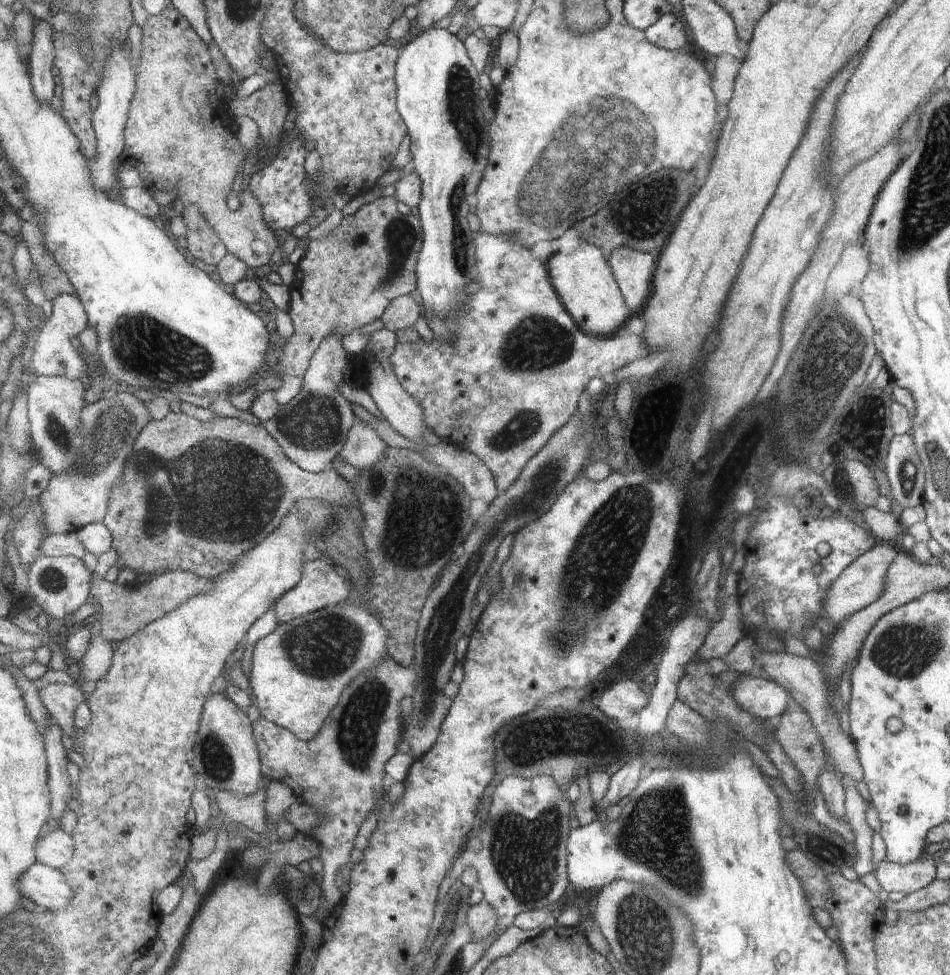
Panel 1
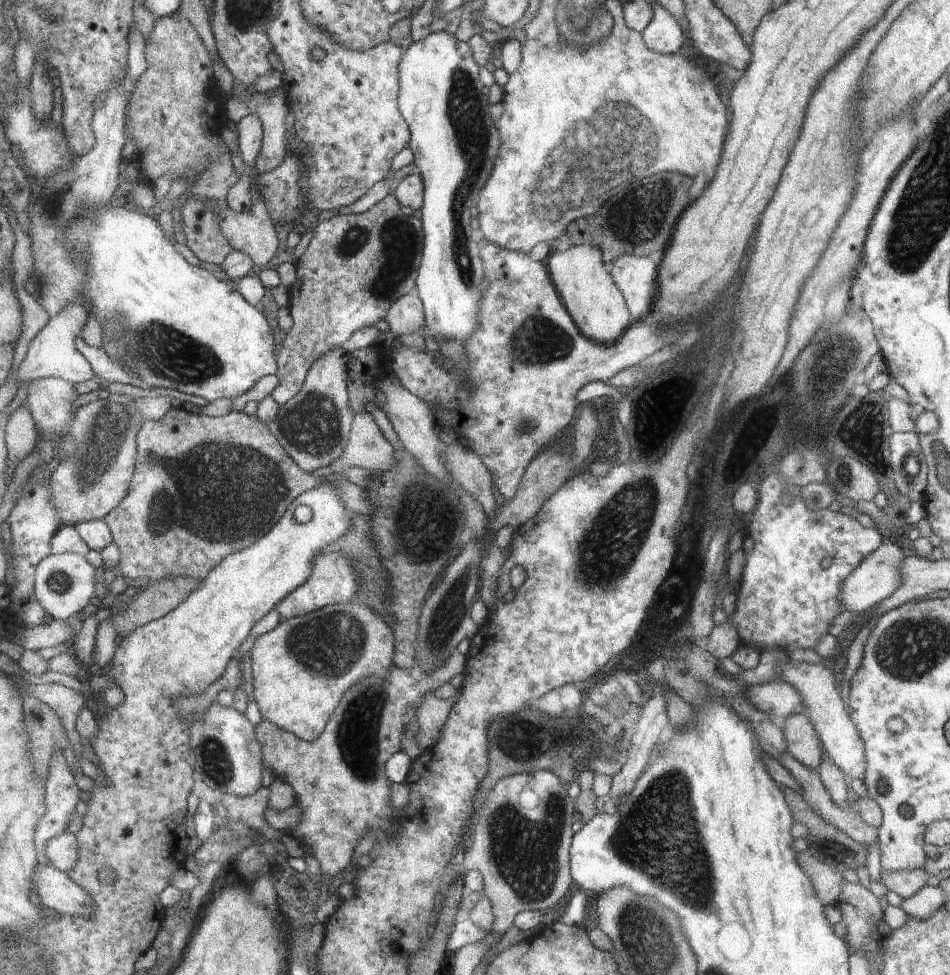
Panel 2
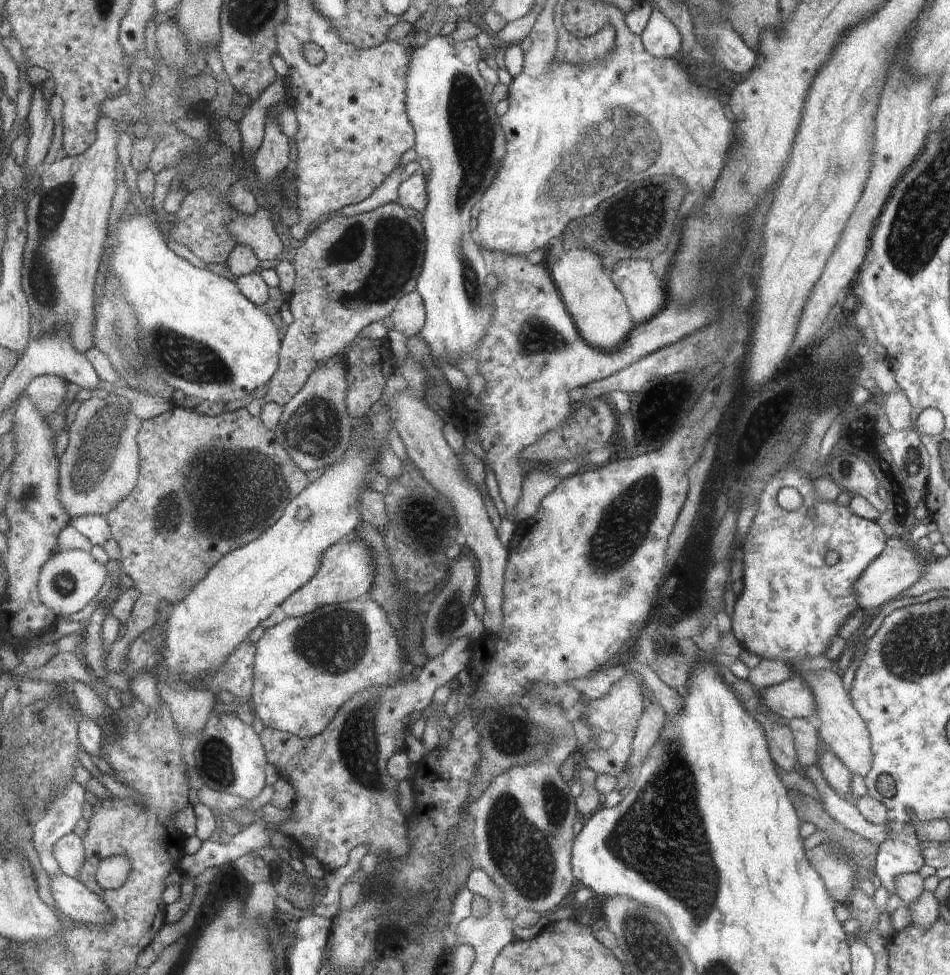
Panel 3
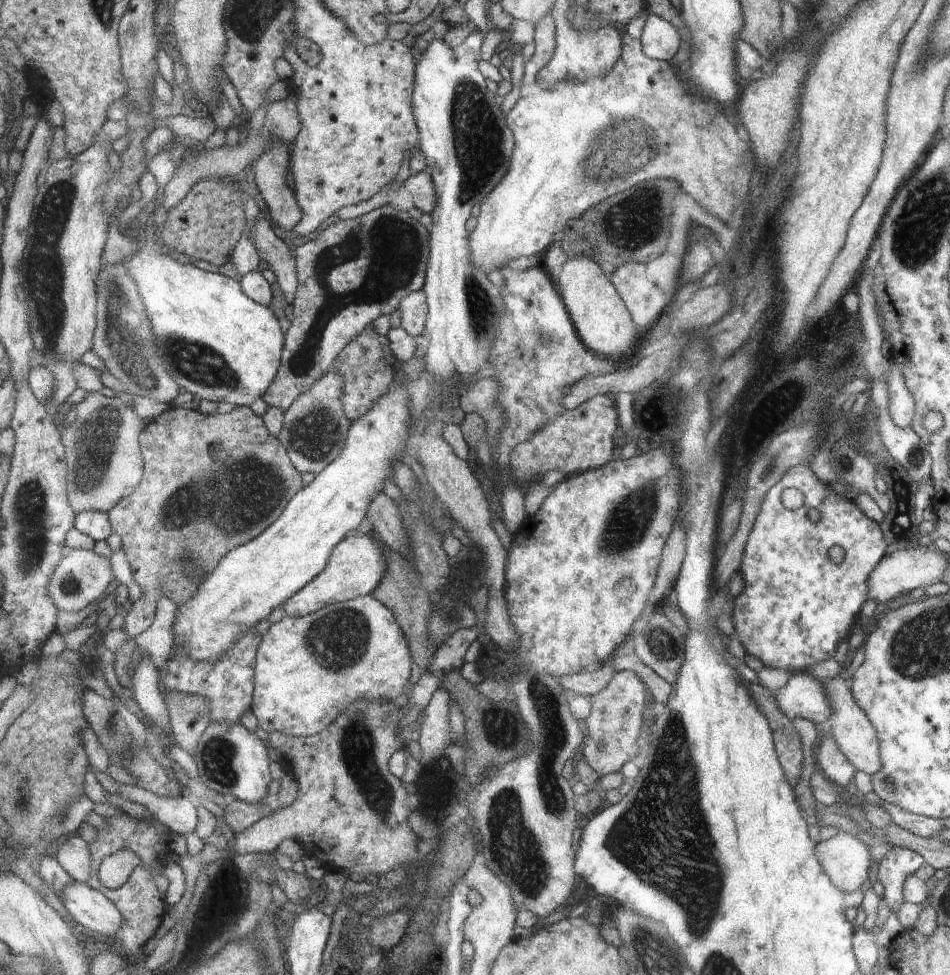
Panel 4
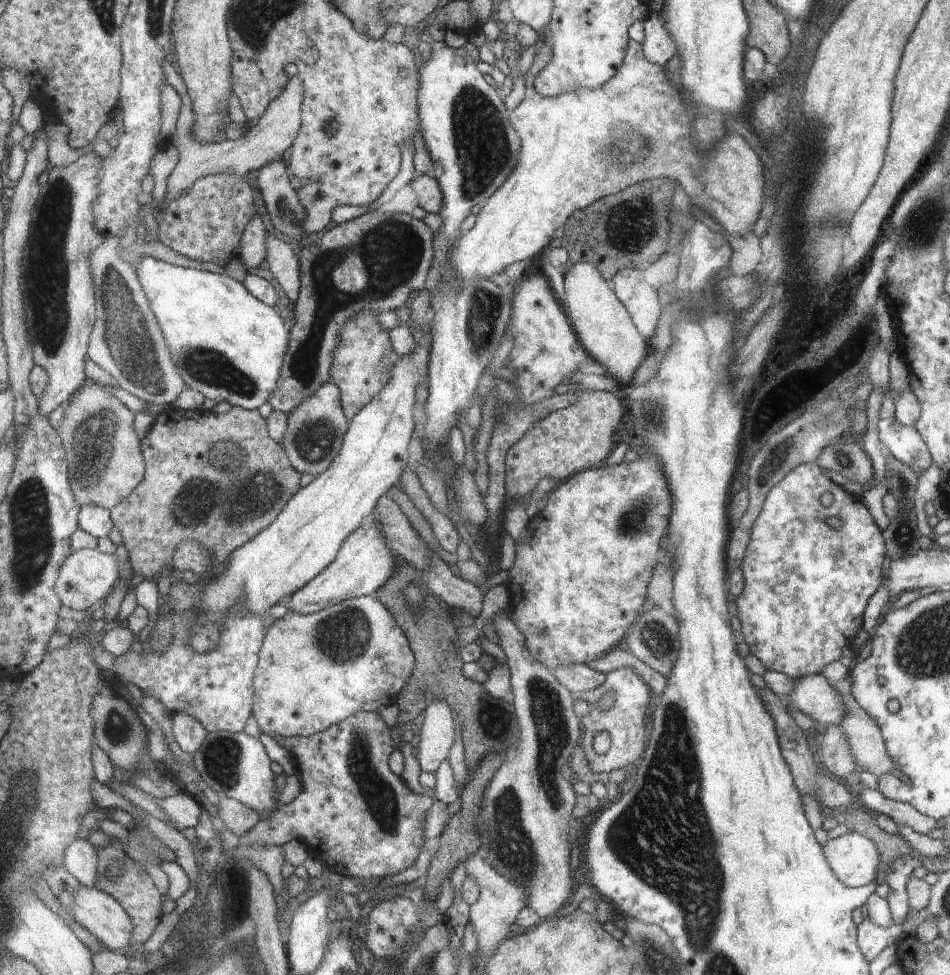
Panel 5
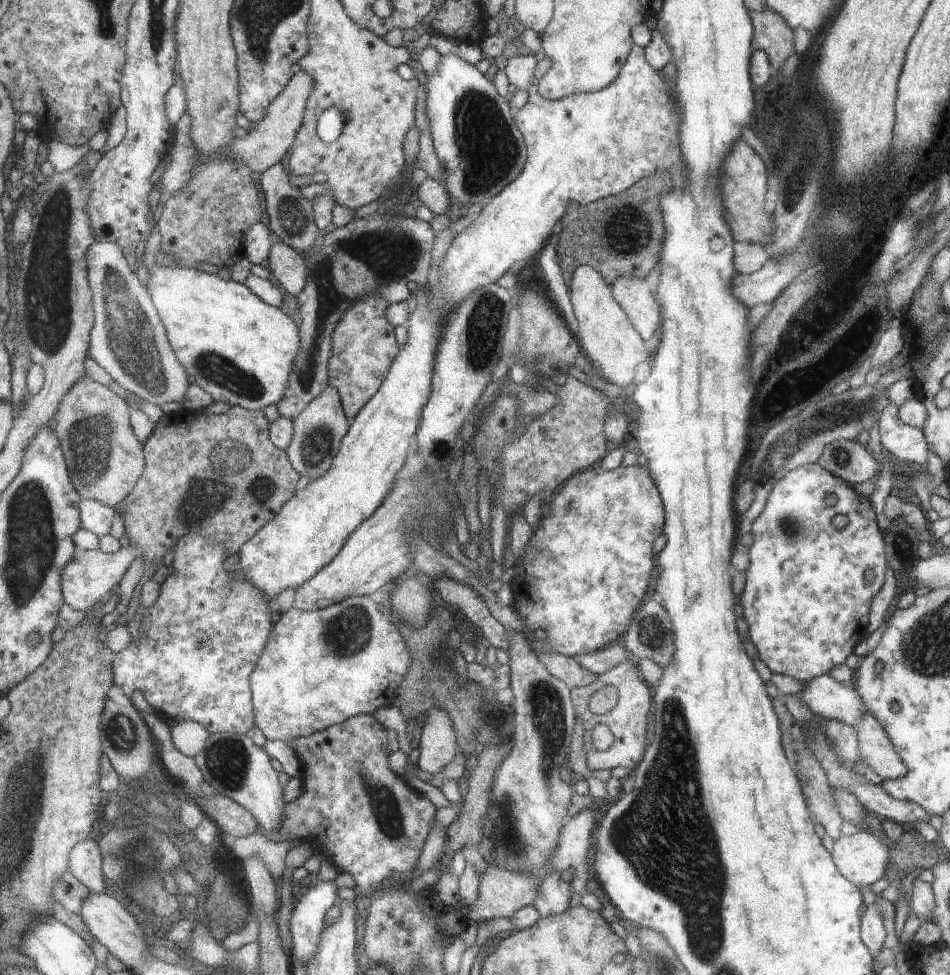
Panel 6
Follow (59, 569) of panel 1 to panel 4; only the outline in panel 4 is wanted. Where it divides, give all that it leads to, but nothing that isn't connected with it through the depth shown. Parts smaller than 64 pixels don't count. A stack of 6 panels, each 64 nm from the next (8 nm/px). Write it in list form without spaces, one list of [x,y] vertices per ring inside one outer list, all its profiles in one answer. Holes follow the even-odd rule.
[[[67,547],[64,560],[60,562],[50,585],[50,596],[59,610],[80,611],[106,597],[117,584],[112,573],[112,560],[100,556],[95,550]]]

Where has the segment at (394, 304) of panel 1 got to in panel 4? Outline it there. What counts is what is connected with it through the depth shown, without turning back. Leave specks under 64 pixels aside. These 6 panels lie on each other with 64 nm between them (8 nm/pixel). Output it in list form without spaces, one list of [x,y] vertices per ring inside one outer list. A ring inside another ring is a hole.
[[[424,291],[408,294],[399,305],[400,328],[410,336],[421,339],[427,324],[427,295]]]

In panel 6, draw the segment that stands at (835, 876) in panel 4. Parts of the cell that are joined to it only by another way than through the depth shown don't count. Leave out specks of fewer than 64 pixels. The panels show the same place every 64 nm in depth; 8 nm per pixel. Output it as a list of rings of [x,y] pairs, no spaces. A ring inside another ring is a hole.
[[[859,830],[853,835],[842,835],[834,840],[830,850],[844,878],[851,879],[860,888],[880,880],[890,860],[888,846],[884,846],[866,830]]]

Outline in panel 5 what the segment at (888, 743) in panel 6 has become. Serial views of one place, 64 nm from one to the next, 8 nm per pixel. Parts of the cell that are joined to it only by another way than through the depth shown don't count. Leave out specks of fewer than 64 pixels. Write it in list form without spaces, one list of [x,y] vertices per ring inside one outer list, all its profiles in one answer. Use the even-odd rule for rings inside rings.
[[[846,676],[844,681],[836,682],[835,685],[836,690],[840,691],[844,706],[847,707],[847,714],[839,725],[843,726],[847,733],[848,746],[851,746],[856,764],[877,777],[882,776],[882,774],[894,774],[894,776],[904,779],[904,774],[898,770],[896,763],[892,762],[891,754],[888,754],[887,741],[883,737],[882,728],[879,726],[879,723],[856,702],[855,696],[851,691],[850,678]]]

